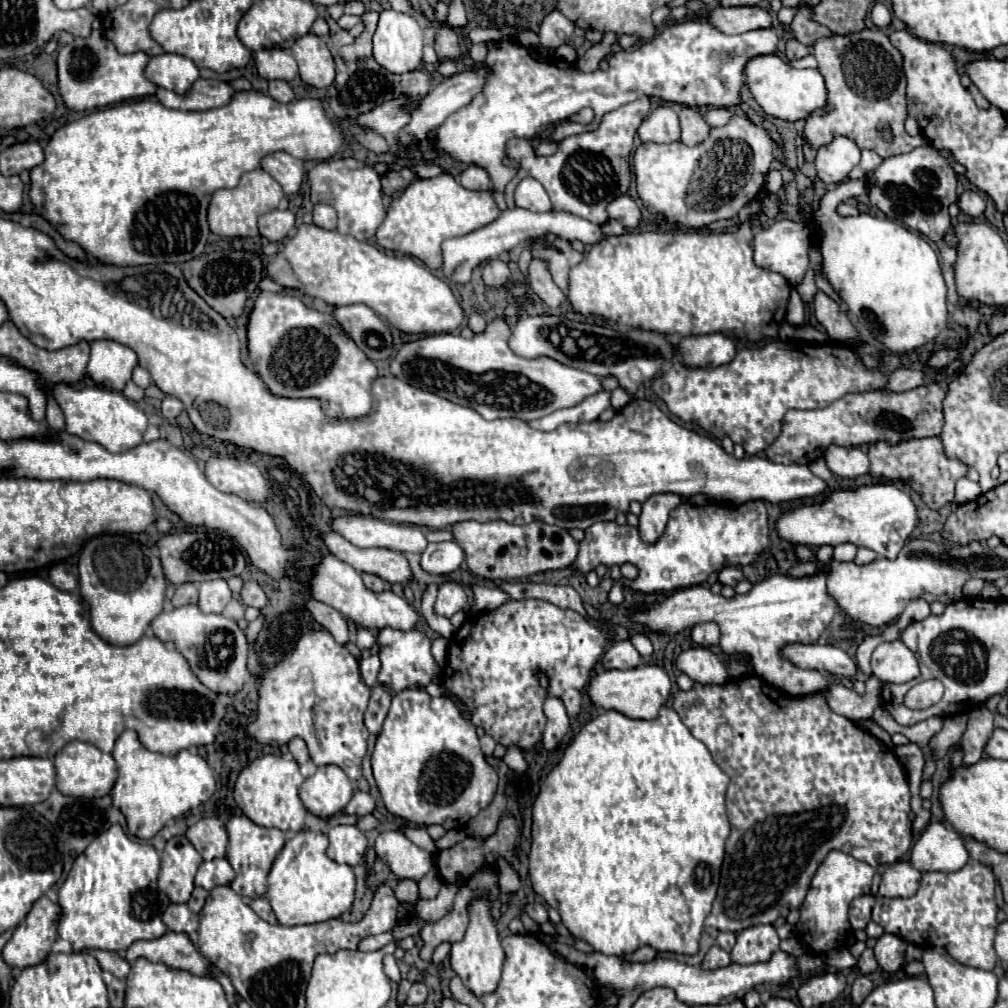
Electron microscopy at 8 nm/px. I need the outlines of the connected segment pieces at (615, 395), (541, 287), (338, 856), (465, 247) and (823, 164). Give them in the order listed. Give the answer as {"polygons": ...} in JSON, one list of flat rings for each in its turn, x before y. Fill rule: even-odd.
{"polygons":[[[617,386,615,390,611,390,611,404,613,404,613,408,615,410,621,410,623,406,627,406,629,402,633,402,635,400,635,396,633,394,629,394,625,388,621,388,621,386]],[[531,260,529,286,549,308,559,308,567,300,563,290,553,282,551,274,547,272,547,264,543,264,541,260]],[[335,826,329,830,327,856,339,864,355,866,367,850,367,838,357,826]],[[513,208,513,210,505,210,501,212,499,220,493,220,491,224,477,228,475,232,469,232,467,236,459,236,459,238,449,238,441,244,443,250,443,272,447,278,451,278,453,282,469,282,471,278,471,270,477,266,477,262,485,262,491,260,495,256,499,256,501,252,511,250,513,246,525,242,527,238,541,238,545,234,553,232,559,238,565,240,581,240,583,244,597,244,599,240,603,240,603,232,599,224,589,222,587,218,575,216,571,212,563,212,563,210,549,210,549,212,531,212,525,208]],[[835,136,833,142,821,146,817,150,815,168,817,176,825,184,839,184,847,178,847,174,861,160,861,150,857,144,845,136]]]}

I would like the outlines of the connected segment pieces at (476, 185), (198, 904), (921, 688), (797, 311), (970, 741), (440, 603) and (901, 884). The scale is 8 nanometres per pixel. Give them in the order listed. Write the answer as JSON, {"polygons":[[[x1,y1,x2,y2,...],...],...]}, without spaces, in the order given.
{"polygons":[[[471,164,459,178,459,182,469,188,469,190,483,190,483,188,489,188,489,174,481,168,481,166,475,166]],[[195,888,195,890,193,890,193,894,191,894,191,900,187,902,187,906,191,908,191,912,199,912,199,910,203,908,207,894,209,894,209,892,207,892,205,888]],[[925,680,925,684,917,684,917,690,909,690,905,694,905,706,911,710,925,710,939,702,943,696,943,684,939,680]],[[795,288,791,290,791,298,789,298,789,306,787,306,787,320,789,324,803,324,803,300,799,296,799,292,795,292]],[[981,704,979,708,973,708,971,712,967,712,967,716,969,716,969,722,961,738,961,746,965,750,965,758,963,758,965,766,975,764,983,758,983,748,995,730,995,724,993,724,995,714,987,706]],[[445,582,439,586,439,594,435,600,435,614,451,618,455,612,467,606,465,590,455,582]],[[895,862,887,866,879,884,879,896,885,898,907,898,913,896,919,888,921,872,915,870,909,862]]]}

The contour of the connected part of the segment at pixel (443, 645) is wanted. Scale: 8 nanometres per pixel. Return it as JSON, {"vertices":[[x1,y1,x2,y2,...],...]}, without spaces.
{"vertices":[[439,636,435,642,433,642,433,648,431,648,431,654,435,658,437,664,445,664,445,658,447,658,447,638]]}

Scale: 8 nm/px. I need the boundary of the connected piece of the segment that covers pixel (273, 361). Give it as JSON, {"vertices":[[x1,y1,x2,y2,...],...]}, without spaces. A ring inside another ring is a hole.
{"vertices":[[261,292,249,316,247,336,251,362,277,396,315,396,333,418,369,414,373,406,369,390,377,378,377,368,329,314,307,308,293,294]]}

